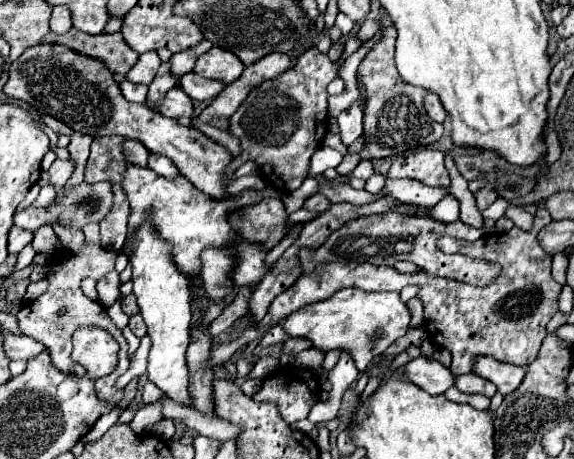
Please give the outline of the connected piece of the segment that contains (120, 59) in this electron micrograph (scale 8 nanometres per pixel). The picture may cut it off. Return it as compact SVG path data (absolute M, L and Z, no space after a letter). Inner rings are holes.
M75 27L65 33L65 35L55 35L53 31L47 33L41 43L51 43L51 45L65 45L69 49L73 49L75 53L99 59L111 73L119 73L119 75L127 75L129 69L135 65L137 61L137 53L125 45L121 33L113 33L113 35L87 35L87 33L79 33Z

